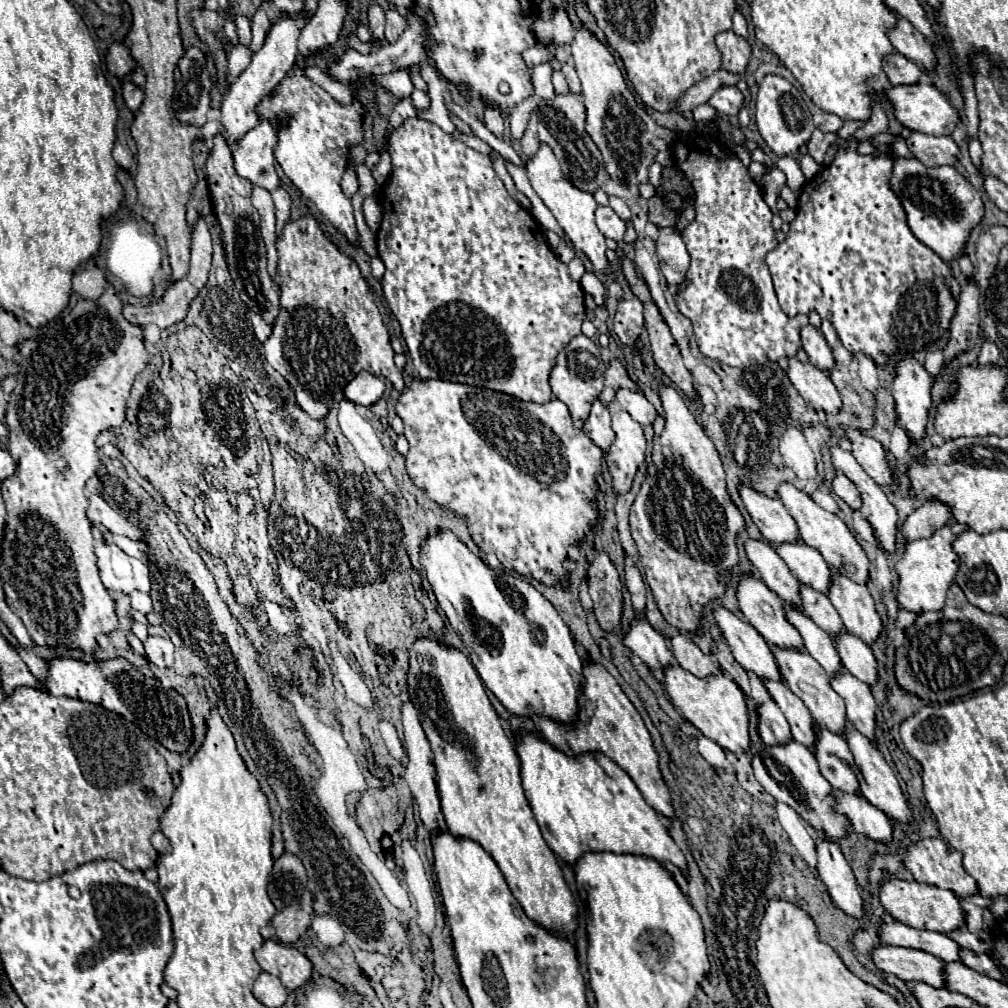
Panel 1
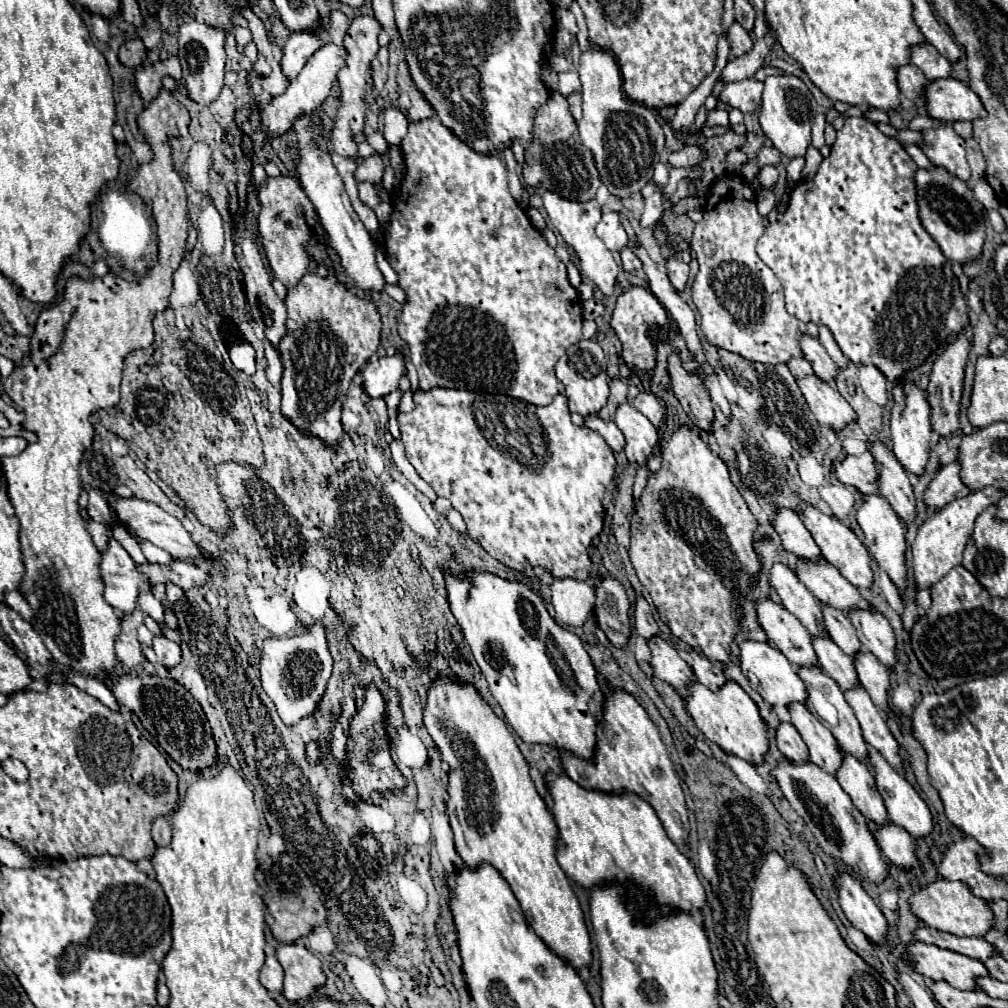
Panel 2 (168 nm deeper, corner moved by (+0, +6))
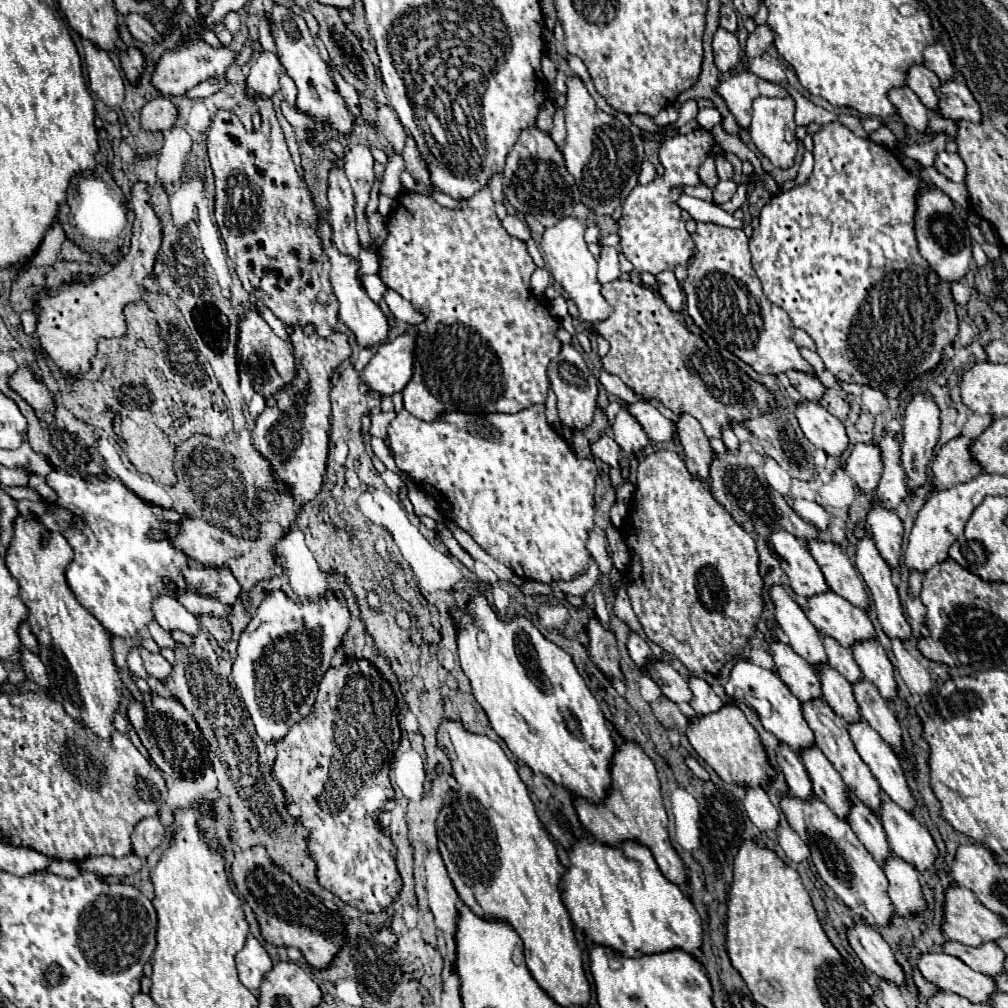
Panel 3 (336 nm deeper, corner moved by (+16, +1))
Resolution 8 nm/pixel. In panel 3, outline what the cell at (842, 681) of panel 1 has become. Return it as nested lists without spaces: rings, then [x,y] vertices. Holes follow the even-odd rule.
[[[864,719],[852,723],[848,731],[856,745],[858,755],[870,767],[882,791],[902,809],[914,811],[916,801],[906,783],[898,755],[884,743],[884,739]]]

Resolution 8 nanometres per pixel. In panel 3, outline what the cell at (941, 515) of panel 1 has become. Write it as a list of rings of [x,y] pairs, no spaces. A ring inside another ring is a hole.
[[[960,435],[944,443],[944,447],[938,451],[938,455],[932,461],[936,489],[948,489],[950,485],[970,481],[978,473],[982,473],[980,463],[976,463],[976,459],[972,459],[970,455],[970,447],[974,441],[976,437],[970,439]]]

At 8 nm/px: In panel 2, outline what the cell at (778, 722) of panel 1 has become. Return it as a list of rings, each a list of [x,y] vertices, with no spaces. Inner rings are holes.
[[[780,722],[780,726],[776,728],[776,744],[778,744],[778,750],[788,760],[794,760],[794,762],[808,760],[808,748],[790,722]]]

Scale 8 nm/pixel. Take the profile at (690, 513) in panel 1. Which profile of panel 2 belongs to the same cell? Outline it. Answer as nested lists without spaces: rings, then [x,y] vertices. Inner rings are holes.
[[[686,424],[678,426],[670,440],[662,446],[662,468],[650,474],[648,484],[636,500],[632,516],[632,544],[630,560],[644,588],[650,592],[660,620],[670,626],[672,634],[702,650],[708,660],[726,662],[732,638],[738,632],[738,614],[734,608],[742,604],[750,580],[760,570],[758,556],[752,548],[756,518],[748,510],[738,488],[732,484],[728,466],[720,456],[714,456],[710,446],[694,434]]]

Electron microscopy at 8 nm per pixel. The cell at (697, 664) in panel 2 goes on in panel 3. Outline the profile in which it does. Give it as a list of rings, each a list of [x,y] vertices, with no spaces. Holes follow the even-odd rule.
[[[692,677],[692,679],[688,679],[688,683],[694,693],[694,699],[690,701],[690,705],[696,709],[698,715],[710,715],[724,707],[724,701],[712,691],[712,687],[706,681]]]

